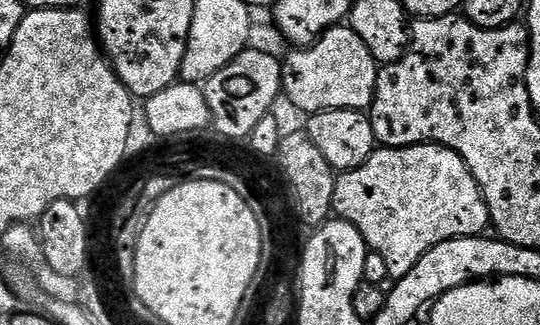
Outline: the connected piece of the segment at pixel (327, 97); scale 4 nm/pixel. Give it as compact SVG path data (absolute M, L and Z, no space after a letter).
M348 25L326 30L312 46L297 48L283 62L283 94L305 116L324 110L364 110L373 105L379 63L367 52L367 44Z

